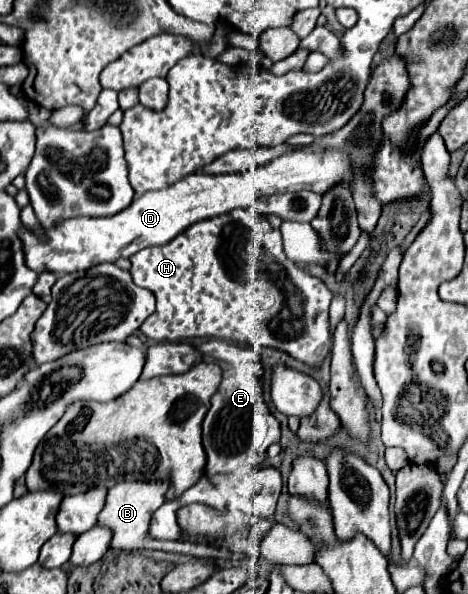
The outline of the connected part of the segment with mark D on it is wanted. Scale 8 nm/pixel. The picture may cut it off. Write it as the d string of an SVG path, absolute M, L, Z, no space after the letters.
M296 151L290 155L276 157L268 165L236 175L194 173L184 177L176 185L170 185L168 189L136 197L132 205L124 209L120 215L116 213L116 217L102 217L102 219L80 217L62 221L62 225L56 225L56 229L46 229L48 243L42 243L34 233L22 229L24 253L28 267L36 273L52 271L64 275L72 271L84 271L98 263L114 263L118 257L130 257L132 253L144 247L164 245L172 241L176 235L180 235L184 229L194 225L196 221L224 215L240 207L248 207L258 197L300 189L308 189L322 195L324 189L330 189L338 181L350 181L348 159L340 151L324 151L324 153Z

